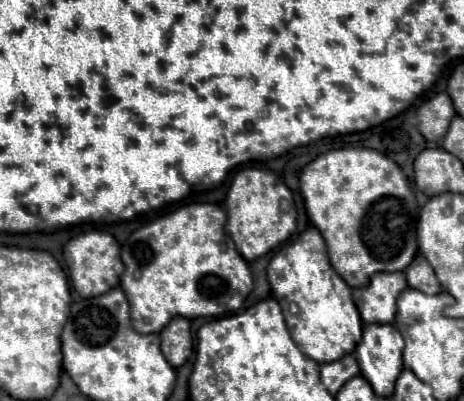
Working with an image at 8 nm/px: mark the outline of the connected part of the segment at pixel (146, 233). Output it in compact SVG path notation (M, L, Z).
M186 204L174 212L168 212L154 222L138 228L130 234L122 246L124 274L120 288L130 302L132 328L140 334L158 334L176 316L200 318L200 316L226 316L236 312L246 296L252 292L252 274L248 262L236 252L232 240L224 230L226 212L216 204Z

